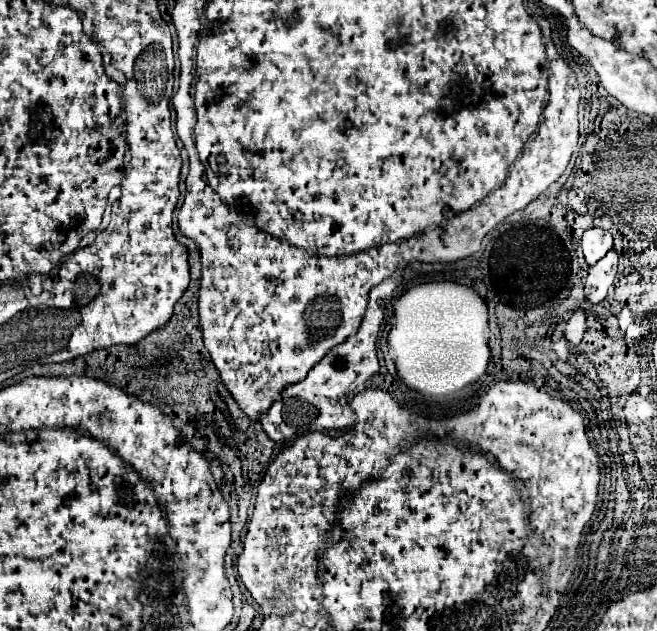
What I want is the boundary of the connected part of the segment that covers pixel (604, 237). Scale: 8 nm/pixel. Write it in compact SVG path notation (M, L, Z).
M591 228L581 238L581 248L589 266L595 266L599 258L603 258L613 248L613 238L603 228Z

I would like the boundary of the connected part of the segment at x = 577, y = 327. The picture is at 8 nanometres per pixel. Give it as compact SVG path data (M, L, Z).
M575 310L573 316L567 320L567 326L565 326L565 332L563 332L565 340L571 346L579 346L583 332L585 332L585 310Z

